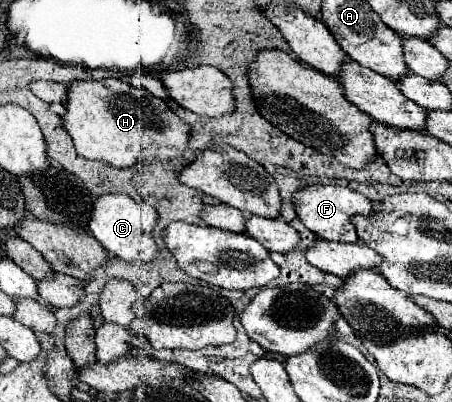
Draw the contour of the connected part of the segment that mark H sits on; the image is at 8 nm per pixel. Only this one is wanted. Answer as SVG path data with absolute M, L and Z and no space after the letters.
M115 77L73 81L67 89L61 125L71 135L79 155L105 161L113 167L133 167L139 161L153 161L155 157L181 157L189 139L189 125L185 125L163 99L157 99L143 89L135 89Z

